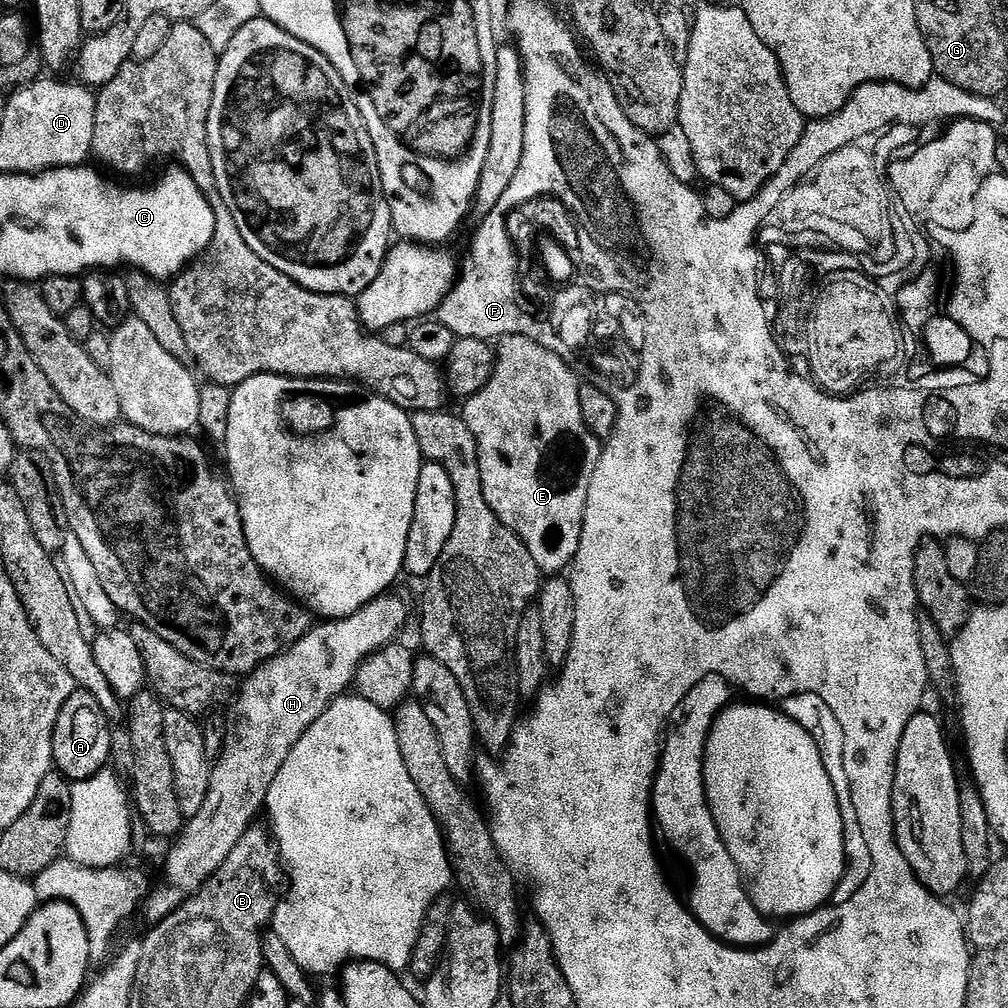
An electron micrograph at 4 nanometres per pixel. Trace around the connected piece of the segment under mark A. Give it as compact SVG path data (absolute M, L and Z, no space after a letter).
M82 689L67 700L55 724L52 742L52 760L55 769L71 783L89 780L105 769L112 750L111 725L101 710L99 702Z

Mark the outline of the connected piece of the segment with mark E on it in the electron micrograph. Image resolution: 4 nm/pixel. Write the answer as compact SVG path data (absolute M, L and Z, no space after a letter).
M505 336L501 339L495 349L496 365L492 377L482 390L463 401L462 418L476 443L482 494L486 494L490 510L494 510L500 521L524 543L526 550L530 550L530 558L538 562L541 573L560 574L578 554L586 494L590 490L590 478L596 469L602 444L583 421L579 402L581 378L572 373L571 366L559 351L551 352L546 345L531 336Z

